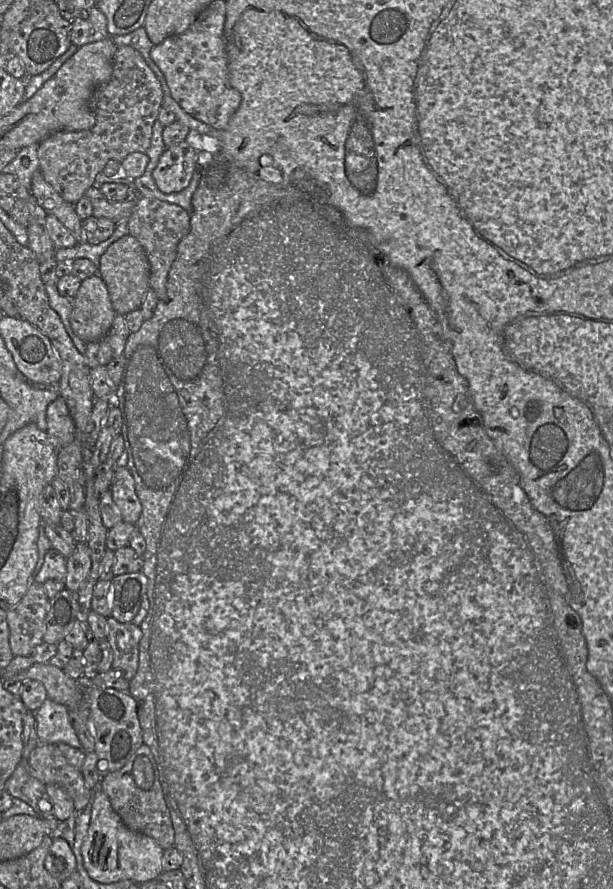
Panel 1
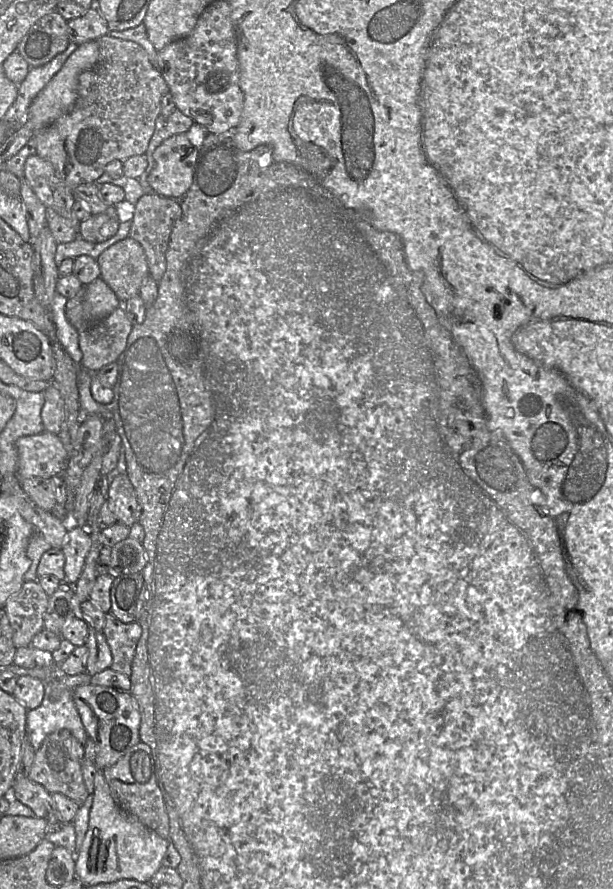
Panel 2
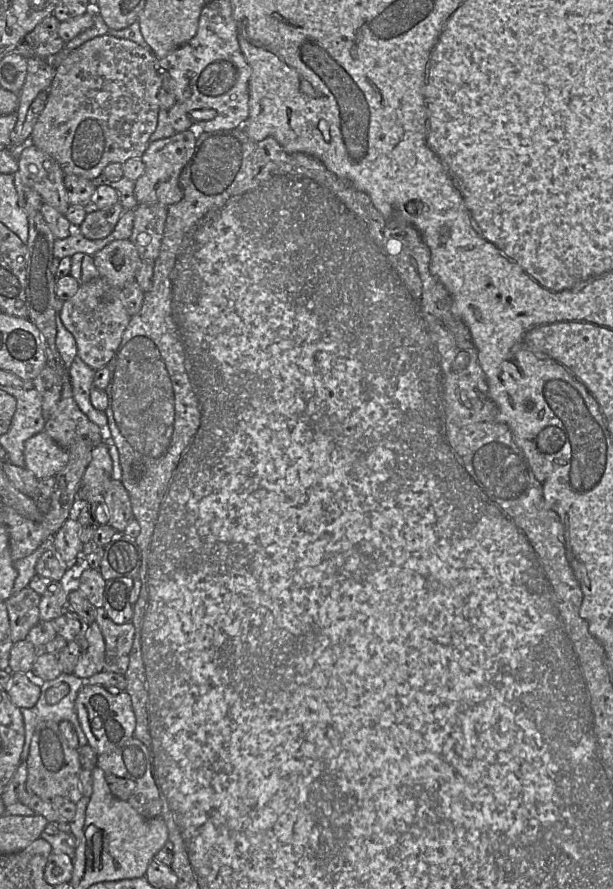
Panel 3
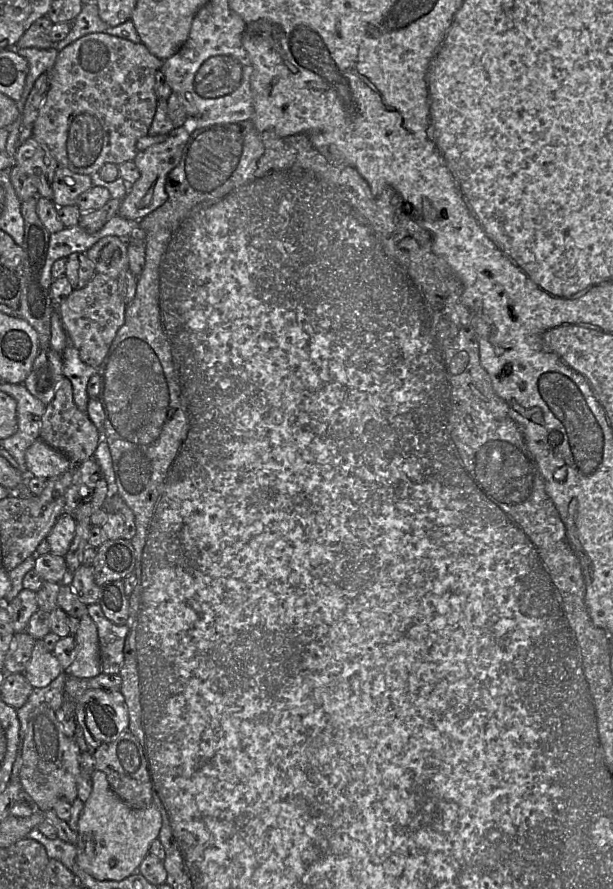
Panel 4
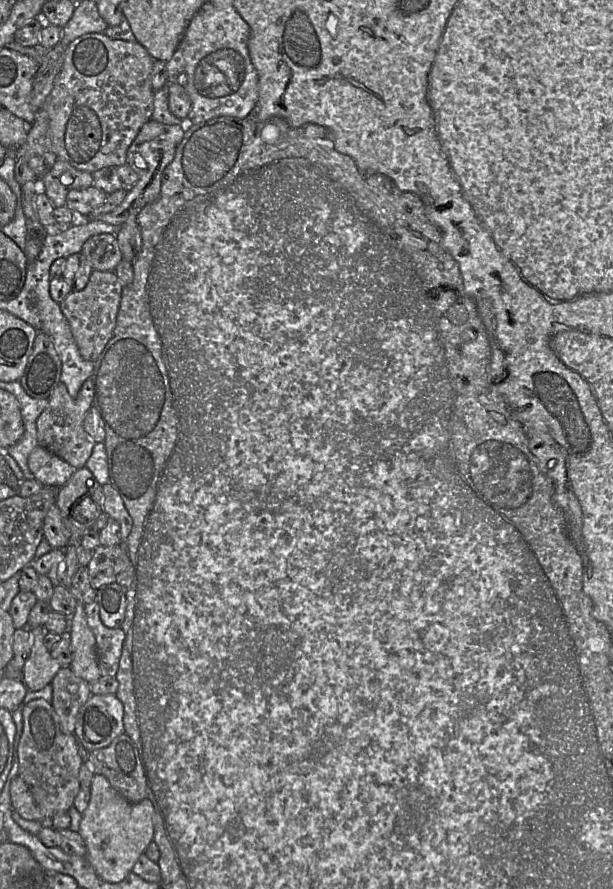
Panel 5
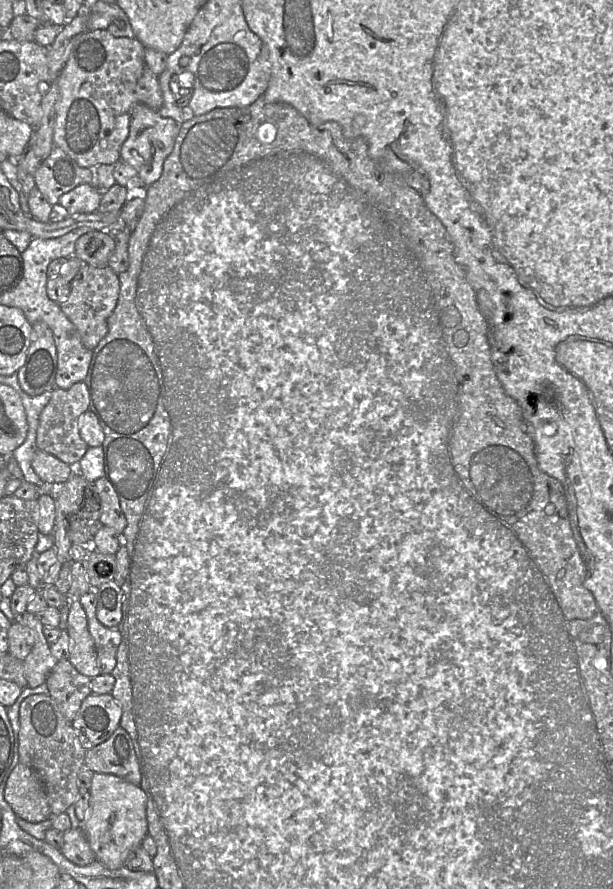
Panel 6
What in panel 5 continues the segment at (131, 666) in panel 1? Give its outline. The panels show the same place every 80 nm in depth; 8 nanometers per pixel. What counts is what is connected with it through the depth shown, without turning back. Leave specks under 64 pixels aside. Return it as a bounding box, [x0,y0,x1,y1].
[84,601,126,677]

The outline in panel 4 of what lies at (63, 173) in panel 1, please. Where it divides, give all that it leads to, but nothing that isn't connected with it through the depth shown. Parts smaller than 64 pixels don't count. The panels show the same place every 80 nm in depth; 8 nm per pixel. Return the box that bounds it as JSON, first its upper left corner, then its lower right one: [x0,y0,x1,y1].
[32,33,163,176]

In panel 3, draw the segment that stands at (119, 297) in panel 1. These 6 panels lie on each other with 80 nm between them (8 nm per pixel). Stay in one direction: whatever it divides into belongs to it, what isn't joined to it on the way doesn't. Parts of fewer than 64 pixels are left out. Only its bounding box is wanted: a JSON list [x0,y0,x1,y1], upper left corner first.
[93,239,142,289]

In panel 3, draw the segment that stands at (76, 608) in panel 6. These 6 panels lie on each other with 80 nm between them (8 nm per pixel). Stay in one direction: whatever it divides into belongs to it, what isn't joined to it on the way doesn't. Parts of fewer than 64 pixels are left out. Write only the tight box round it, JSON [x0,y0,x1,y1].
[73,621,105,679]

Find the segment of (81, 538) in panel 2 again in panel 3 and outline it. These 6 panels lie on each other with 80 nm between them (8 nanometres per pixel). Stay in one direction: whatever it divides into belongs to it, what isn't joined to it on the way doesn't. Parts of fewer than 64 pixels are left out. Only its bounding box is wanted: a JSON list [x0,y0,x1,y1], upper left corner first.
[52,517,83,568]

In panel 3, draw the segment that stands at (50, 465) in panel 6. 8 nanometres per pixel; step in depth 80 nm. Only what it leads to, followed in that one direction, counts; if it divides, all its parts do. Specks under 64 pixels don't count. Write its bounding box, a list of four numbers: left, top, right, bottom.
[24,431,68,479]

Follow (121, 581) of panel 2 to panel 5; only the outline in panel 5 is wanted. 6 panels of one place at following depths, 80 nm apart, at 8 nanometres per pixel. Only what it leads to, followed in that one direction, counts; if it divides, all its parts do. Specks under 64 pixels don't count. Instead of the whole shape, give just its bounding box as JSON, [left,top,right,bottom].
[95,581,127,628]

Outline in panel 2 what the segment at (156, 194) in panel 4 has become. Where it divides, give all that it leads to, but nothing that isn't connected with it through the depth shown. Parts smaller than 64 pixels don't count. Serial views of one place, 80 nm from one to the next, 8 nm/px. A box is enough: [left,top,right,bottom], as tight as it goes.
[148,133,198,199]

